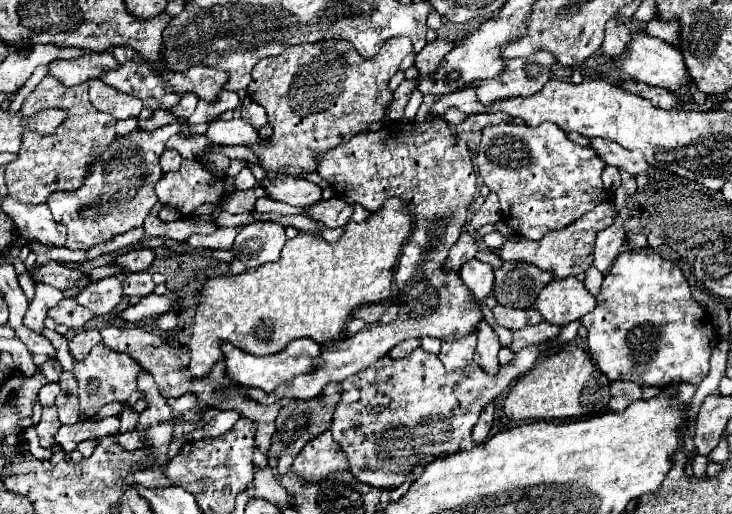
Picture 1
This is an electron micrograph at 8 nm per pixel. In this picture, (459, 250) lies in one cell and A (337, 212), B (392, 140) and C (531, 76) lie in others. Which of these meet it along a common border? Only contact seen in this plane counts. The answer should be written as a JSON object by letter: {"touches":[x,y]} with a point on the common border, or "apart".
{"A":"apart","B":{"touches":[448,255]},"C":"apart"}

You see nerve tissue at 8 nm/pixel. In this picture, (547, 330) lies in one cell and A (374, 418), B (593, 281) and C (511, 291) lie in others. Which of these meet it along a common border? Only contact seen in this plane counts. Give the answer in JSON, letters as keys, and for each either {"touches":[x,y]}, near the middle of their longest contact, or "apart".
{"A":{"touches":[530,345]},"B":"apart","C":"apart"}

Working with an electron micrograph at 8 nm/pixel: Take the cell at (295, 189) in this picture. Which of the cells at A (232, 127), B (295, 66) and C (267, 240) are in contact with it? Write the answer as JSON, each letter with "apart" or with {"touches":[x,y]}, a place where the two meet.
{"A":"apart","B":{"touches":[277,178]},"C":"apart"}

